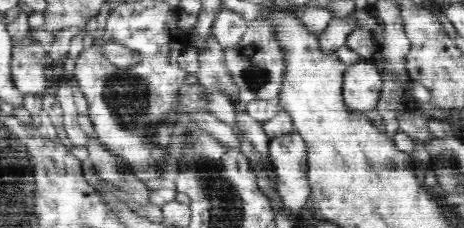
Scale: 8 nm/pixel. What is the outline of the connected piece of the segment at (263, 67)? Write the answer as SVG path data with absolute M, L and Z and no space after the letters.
M262 19L249 21L242 38L236 44L228 48L222 47L222 61L228 77L232 79L232 85L236 87L237 97L242 102L249 103L258 99L277 101L282 86L284 61L282 61L282 49L274 39L270 23Z

